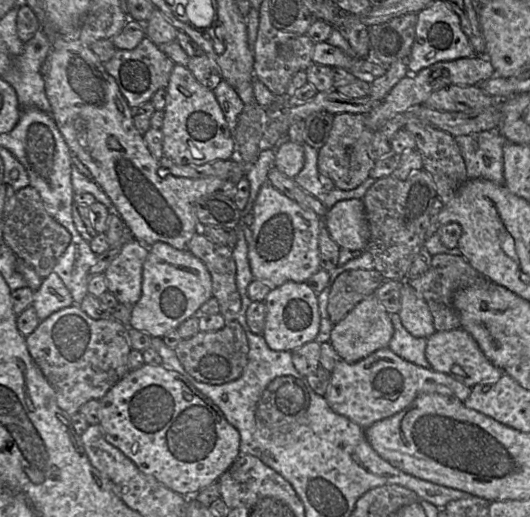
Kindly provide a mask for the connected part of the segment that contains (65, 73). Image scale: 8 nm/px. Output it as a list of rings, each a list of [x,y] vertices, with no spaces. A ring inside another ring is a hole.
[[[58,37],[51,45],[47,59],[49,71],[44,76],[45,90],[52,107],[52,117],[70,151],[90,171],[95,183],[110,198],[116,213],[131,231],[133,238],[146,246],[164,242],[179,250],[187,250],[192,236],[200,231],[196,215],[197,201],[221,189],[225,181],[214,176],[205,178],[177,177],[164,172],[148,150],[143,135],[133,123],[133,109],[119,90],[115,79],[109,75],[90,47],[78,39]]]

